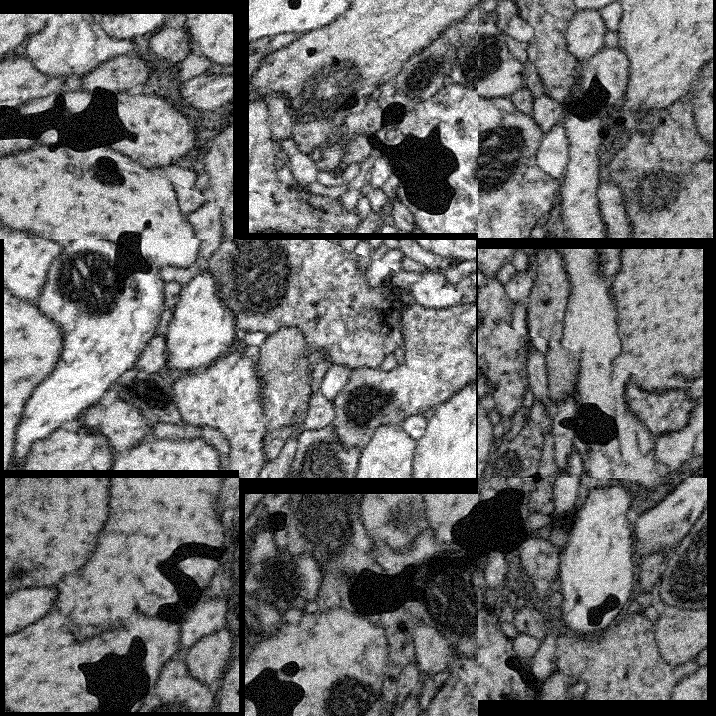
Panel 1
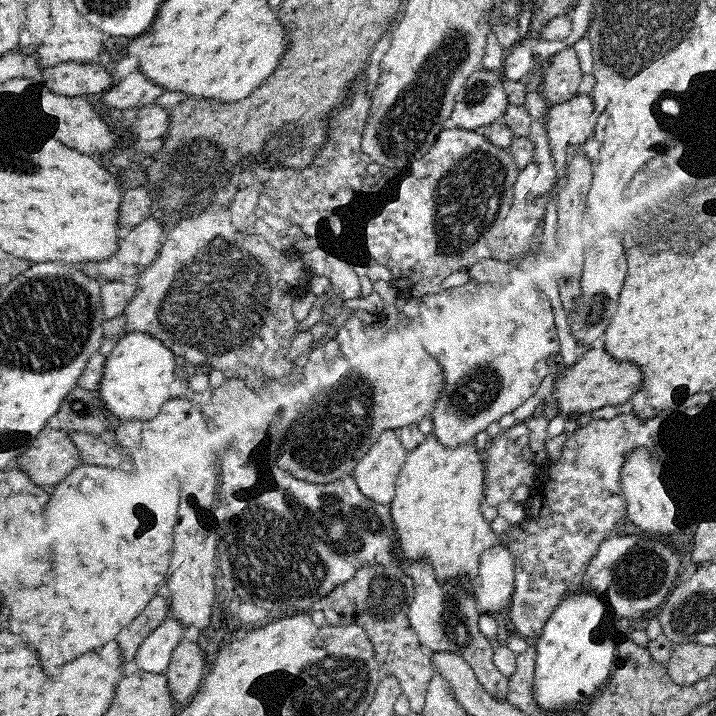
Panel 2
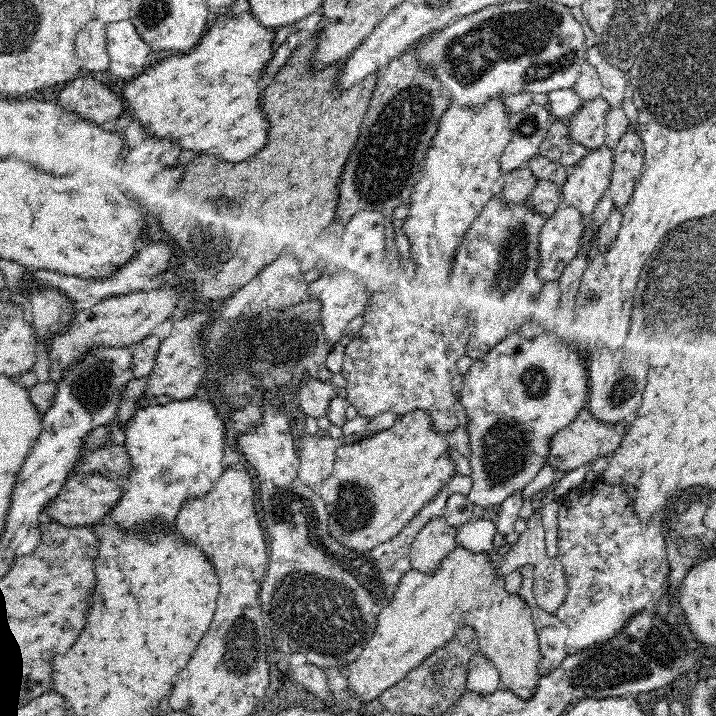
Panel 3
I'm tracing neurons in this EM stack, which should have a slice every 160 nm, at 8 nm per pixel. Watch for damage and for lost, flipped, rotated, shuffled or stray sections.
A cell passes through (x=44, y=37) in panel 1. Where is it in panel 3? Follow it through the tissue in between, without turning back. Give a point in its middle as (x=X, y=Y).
(x=129, y=53)

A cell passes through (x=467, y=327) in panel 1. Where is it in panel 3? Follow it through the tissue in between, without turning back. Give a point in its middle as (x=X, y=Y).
(x=377, y=487)

